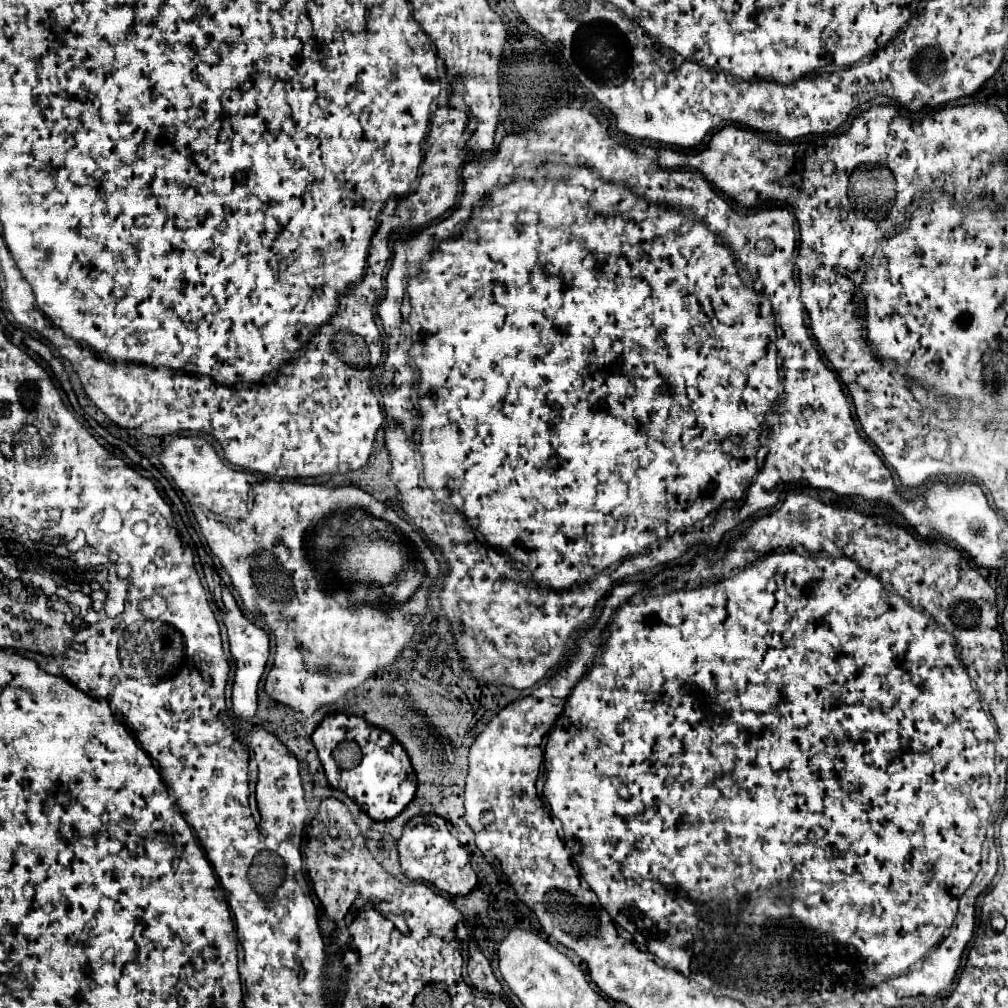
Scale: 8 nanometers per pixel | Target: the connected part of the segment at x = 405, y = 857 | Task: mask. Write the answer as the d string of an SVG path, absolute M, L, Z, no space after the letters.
M417 815L407 825L397 843L401 871L415 881L427 881L435 885L439 891L447 891L449 895L467 895L477 885L477 875L471 869L471 861L467 851L461 847L457 837L449 831L445 819L437 815Z

